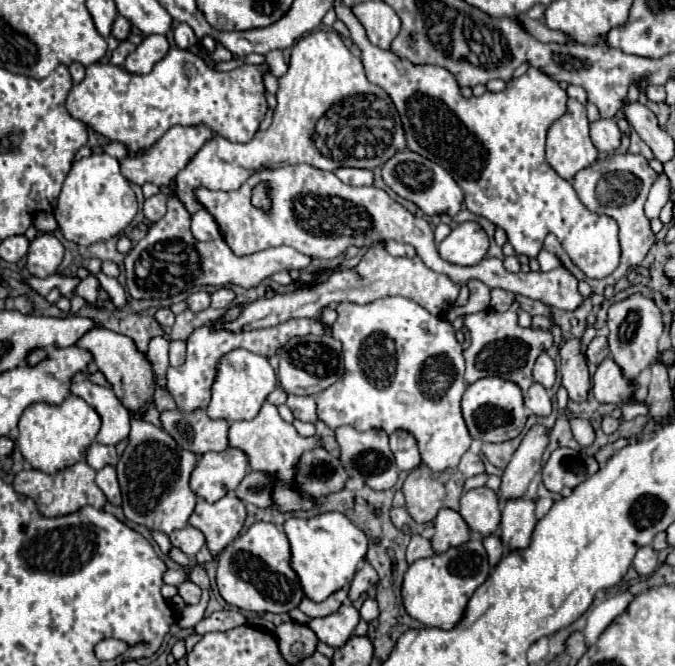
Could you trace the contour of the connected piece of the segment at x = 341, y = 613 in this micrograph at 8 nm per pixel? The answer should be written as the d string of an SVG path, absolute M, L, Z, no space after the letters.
M344 602L338 612L324 618L312 618L308 622L308 628L314 630L320 642L332 648L340 648L352 636L352 630L356 628L358 620L360 620L360 614L352 606L352 602Z

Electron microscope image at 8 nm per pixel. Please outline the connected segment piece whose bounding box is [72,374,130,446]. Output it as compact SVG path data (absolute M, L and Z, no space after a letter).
M76 374L72 382L72 394L84 398L102 418L102 428L96 436L96 442L100 444L112 444L116 446L130 434L130 414L122 406L122 402L116 398L112 388L108 386L96 386L86 380L84 374Z

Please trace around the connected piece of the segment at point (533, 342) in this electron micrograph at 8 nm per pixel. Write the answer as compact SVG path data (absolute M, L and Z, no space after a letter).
M518 302L502 314L488 308L478 314L468 314L464 318L464 326L472 338L470 348L464 350L466 384L472 384L486 376L498 376L518 384L522 392L528 390L528 386L532 384L532 366L536 358L553 345L553 336L549 330L516 326L516 318L518 318L516 310L518 310Z

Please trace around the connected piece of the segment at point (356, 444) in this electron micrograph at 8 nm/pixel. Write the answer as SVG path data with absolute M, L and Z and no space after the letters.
M340 426L336 428L336 440L340 444L340 462L350 470L350 476L354 476L358 470L364 476L366 486L374 490L388 490L396 484L398 480L398 468L394 462L394 454L390 452L388 446L388 434L384 430L368 430L368 432L358 432L350 426Z

